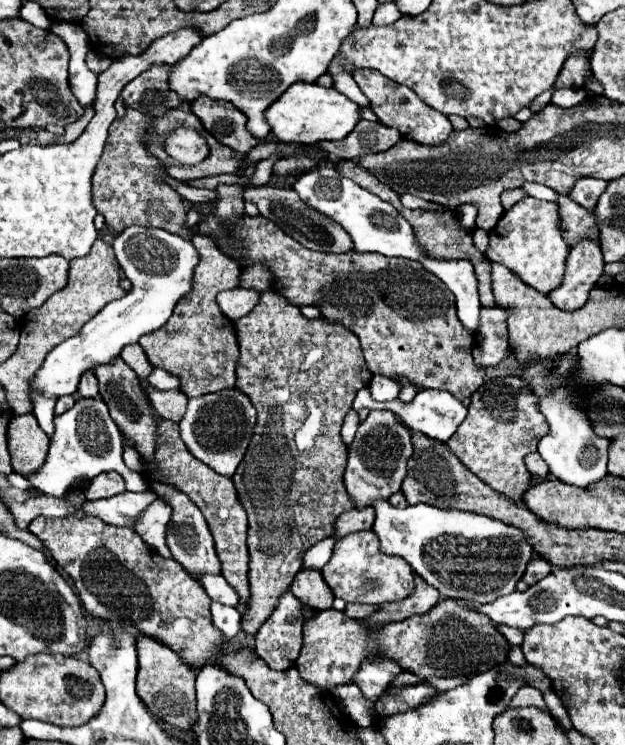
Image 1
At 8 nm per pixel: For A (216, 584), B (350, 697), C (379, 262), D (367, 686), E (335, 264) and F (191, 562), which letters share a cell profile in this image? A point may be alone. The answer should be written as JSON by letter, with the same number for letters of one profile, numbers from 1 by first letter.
{"A":1,"B":2,"C":3,"D":4,"E":3,"F":5}

